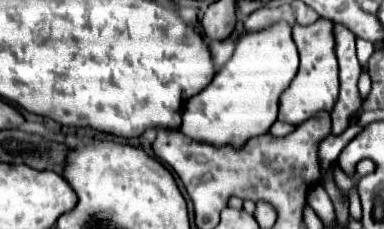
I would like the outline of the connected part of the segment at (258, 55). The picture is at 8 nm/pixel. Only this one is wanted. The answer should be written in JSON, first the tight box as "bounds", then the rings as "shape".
{"bounds":[179,22,299,148],"shape":[[[277,22],[271,28],[265,28],[261,32],[241,34],[231,60],[215,74],[211,84],[201,94],[189,98],[185,112],[183,112],[183,124],[181,124],[179,132],[187,134],[189,138],[195,138],[195,140],[213,142],[213,146],[231,144],[235,148],[243,146],[245,140],[249,140],[253,136],[269,132],[271,124],[277,118],[279,96],[295,78],[297,68],[299,68],[299,54],[297,54],[297,46],[291,38],[291,26],[287,22]]]}

